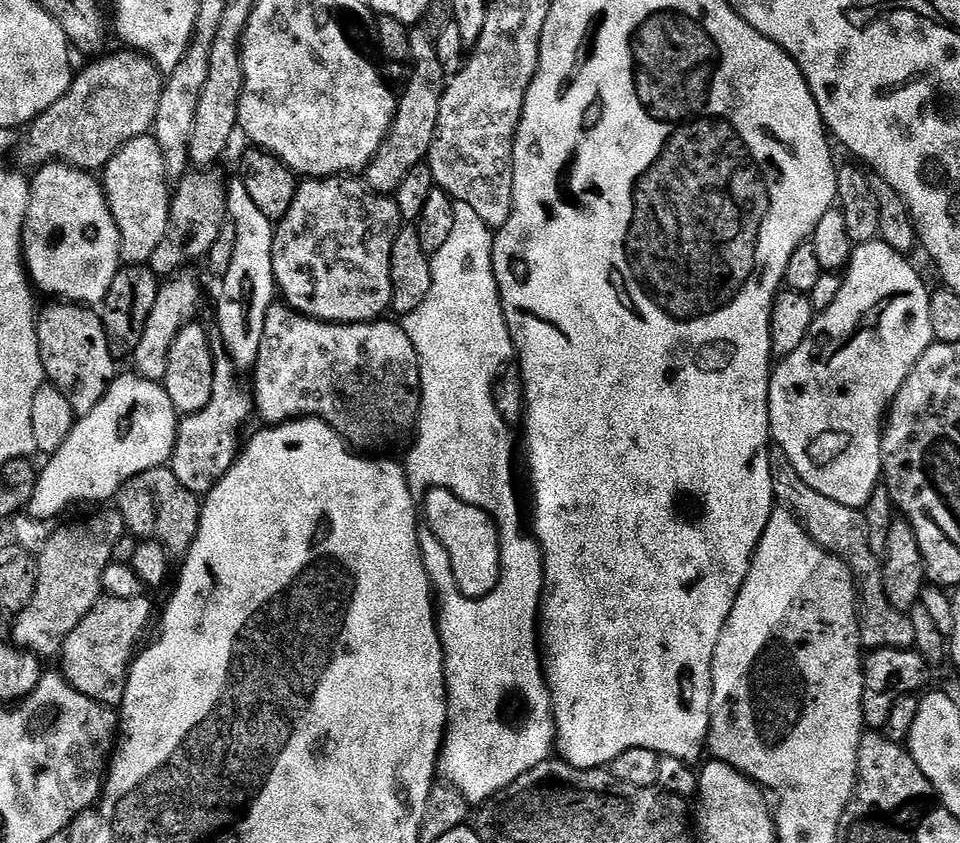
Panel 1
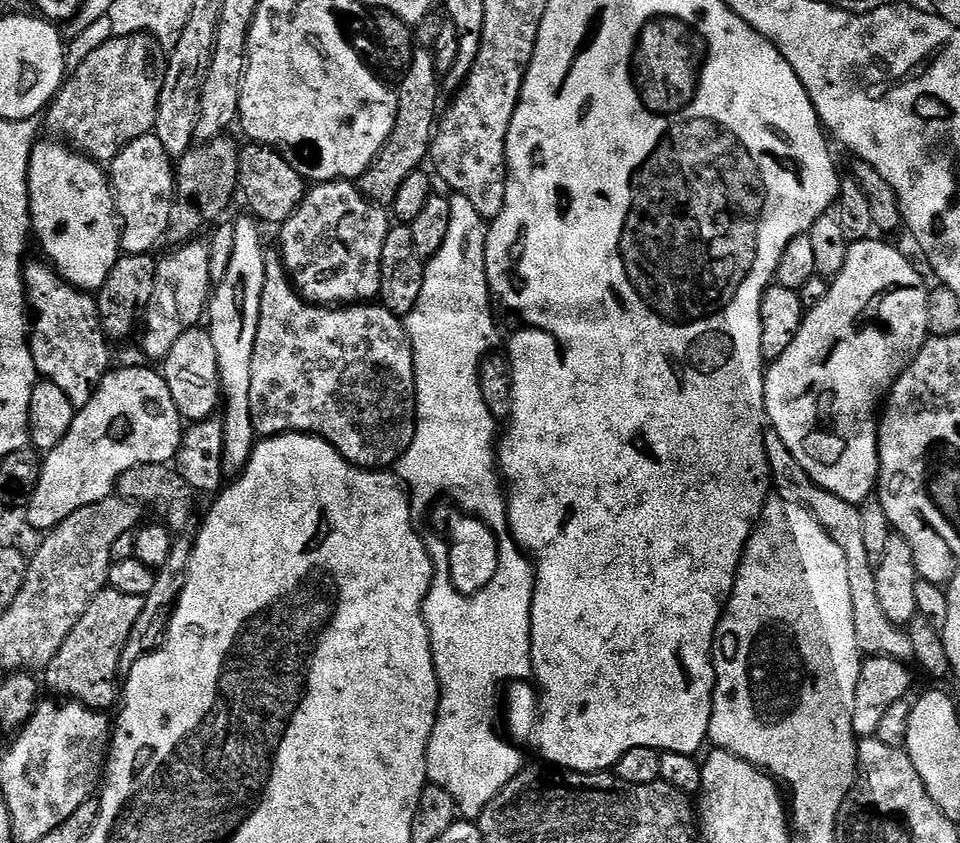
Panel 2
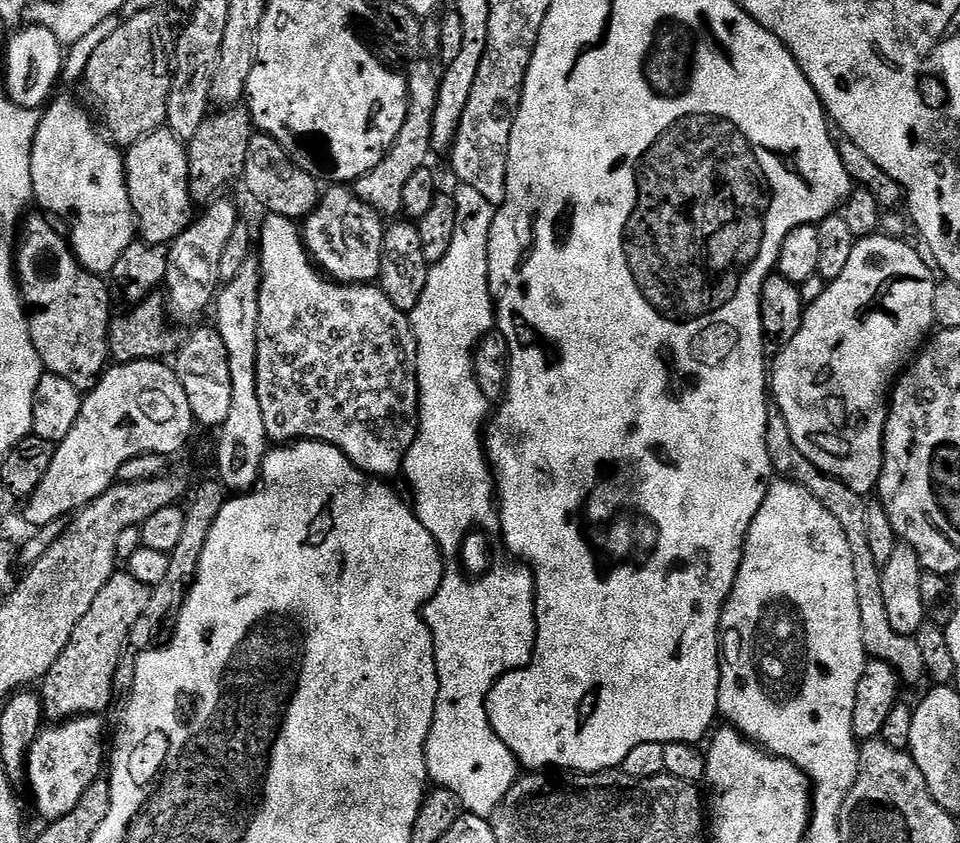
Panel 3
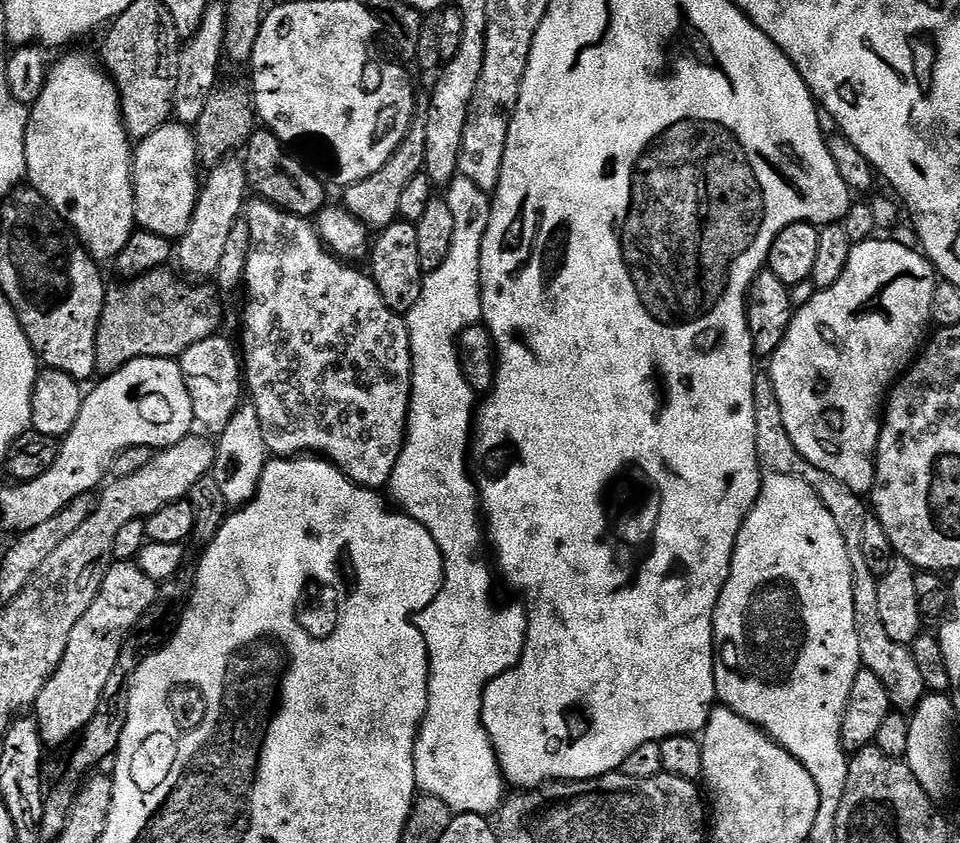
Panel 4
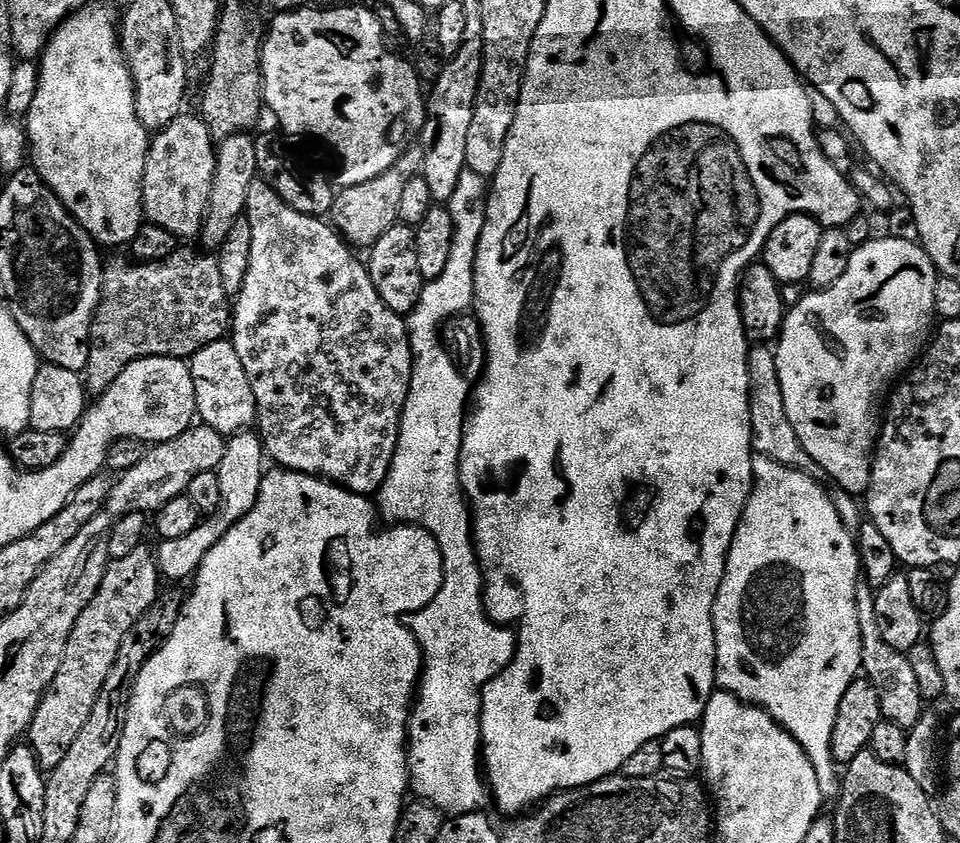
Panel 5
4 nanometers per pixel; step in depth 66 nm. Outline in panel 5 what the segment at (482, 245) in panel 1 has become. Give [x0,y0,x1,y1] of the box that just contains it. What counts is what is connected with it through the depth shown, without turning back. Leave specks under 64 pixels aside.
[378,171,518,817]

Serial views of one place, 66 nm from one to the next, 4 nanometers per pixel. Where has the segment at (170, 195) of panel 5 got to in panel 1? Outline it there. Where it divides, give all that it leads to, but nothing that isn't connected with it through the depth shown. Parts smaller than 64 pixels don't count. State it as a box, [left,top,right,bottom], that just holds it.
[102,136,170,264]

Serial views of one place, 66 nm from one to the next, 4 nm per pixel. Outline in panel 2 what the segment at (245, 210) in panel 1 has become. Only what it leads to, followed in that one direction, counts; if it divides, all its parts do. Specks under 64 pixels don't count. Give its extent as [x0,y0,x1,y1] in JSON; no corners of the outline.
[206,214,266,474]

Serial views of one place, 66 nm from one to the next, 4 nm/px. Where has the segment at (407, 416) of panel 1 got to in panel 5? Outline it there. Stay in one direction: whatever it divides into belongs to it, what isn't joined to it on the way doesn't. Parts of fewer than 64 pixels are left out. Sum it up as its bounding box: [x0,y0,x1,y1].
[230,178,412,494]

